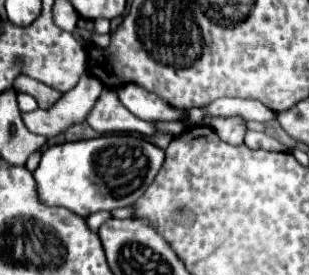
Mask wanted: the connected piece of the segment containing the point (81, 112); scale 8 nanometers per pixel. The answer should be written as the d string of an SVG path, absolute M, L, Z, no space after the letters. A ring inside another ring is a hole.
M85 73L79 83L65 93L49 111L37 109L31 113L23 113L23 123L29 131L45 137L55 137L69 129L71 125L77 125L85 121L89 111L93 109L95 99L101 95L103 83L89 73Z

